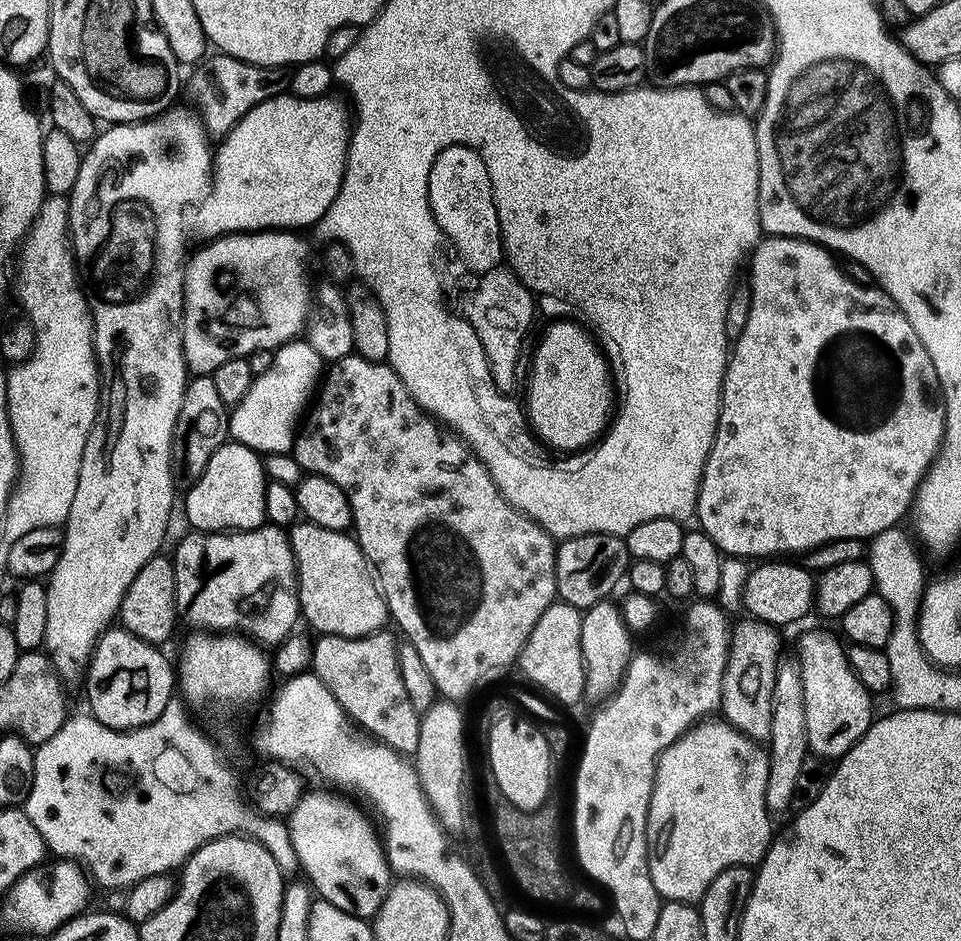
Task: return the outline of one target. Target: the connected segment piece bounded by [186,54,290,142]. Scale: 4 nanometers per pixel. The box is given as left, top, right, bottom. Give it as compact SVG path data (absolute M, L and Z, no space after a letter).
M212 55L195 65L193 72L196 73L189 80L187 77L186 88L187 91L188 88L192 91L192 100L200 107L200 120L209 132L207 135L219 142L230 134L230 130L234 130L234 126L247 112L254 110L254 106L275 96L285 95L289 87L290 72L287 67L262 66L233 56Z

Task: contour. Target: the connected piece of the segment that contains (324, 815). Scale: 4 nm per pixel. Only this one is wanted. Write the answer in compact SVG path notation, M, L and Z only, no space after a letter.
M312 790L305 791L304 795L300 797L298 804L294 806L291 816L287 817L286 820L288 830L290 832L290 842L294 844L294 854L296 854L300 859L300 872L303 873L303 875L308 875L308 877L306 877L307 883L319 899L330 902L334 906L338 906L338 910L346 910L346 914L354 914L359 918L359 920L371 921L372 917L375 916L376 911L382 906L382 902L386 898L389 887L394 880L393 873L388 867L388 858L384 854L384 846L381 837L378 835L377 825L373 823L371 819L368 821L367 818L351 804L353 801L349 799L347 795L333 794L328 790L320 791L324 792L312 792Z

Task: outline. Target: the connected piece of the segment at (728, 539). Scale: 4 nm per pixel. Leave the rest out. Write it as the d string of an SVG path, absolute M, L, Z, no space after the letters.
M768 236L761 239L751 260L750 318L746 318L742 334L731 345L728 369L724 372L720 417L694 509L694 516L700 519L699 531L705 532L725 557L741 557L748 562L784 558L789 555L787 552L808 554L839 539L868 542L887 528L897 527L907 512L909 515L918 486L940 451L944 440L944 397L940 394L938 374L934 374L934 362L930 362L930 354L922 338L918 338L914 326L910 326L910 318L906 318L891 293L880 286L871 288L868 284L851 280L836 265L837 257L821 244L795 240L792 236Z

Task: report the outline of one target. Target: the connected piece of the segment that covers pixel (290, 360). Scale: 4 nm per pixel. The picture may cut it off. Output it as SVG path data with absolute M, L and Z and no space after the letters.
M304 338L289 340L272 352L272 358L273 362L262 374L253 376L250 390L246 390L242 402L231 409L228 435L235 443L255 452L278 455L291 453L298 425L309 407L310 397L321 383L326 364L320 359L318 350Z

